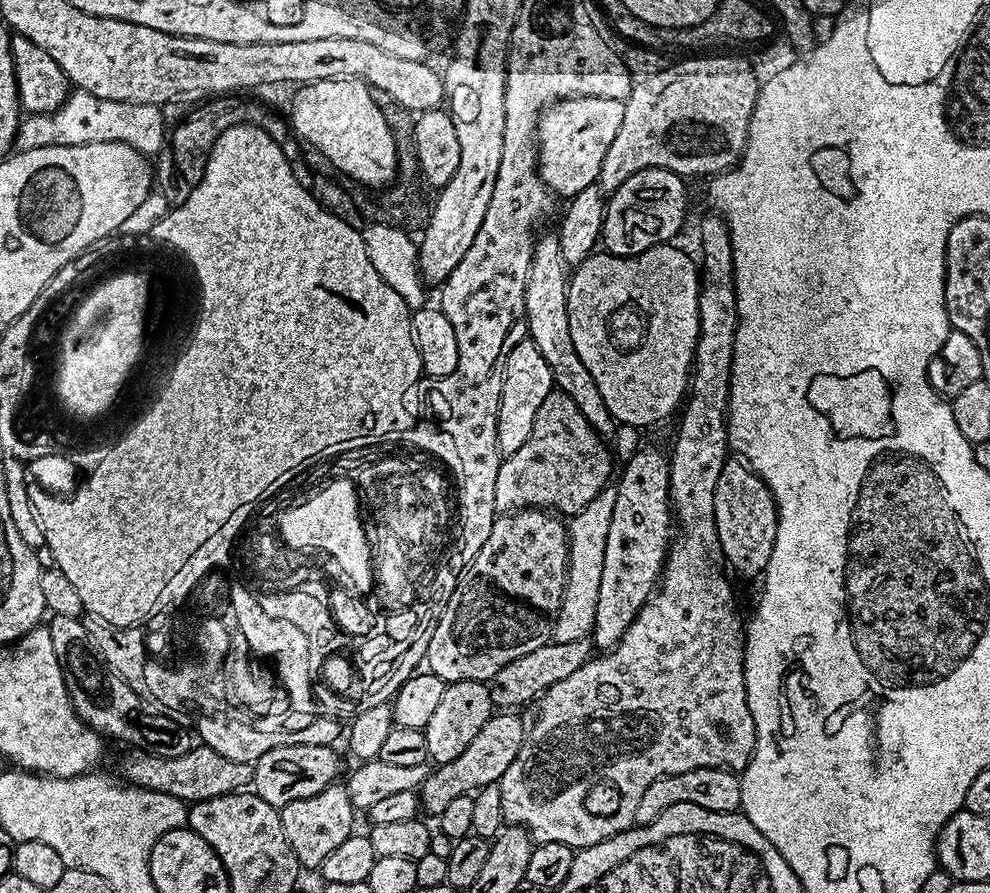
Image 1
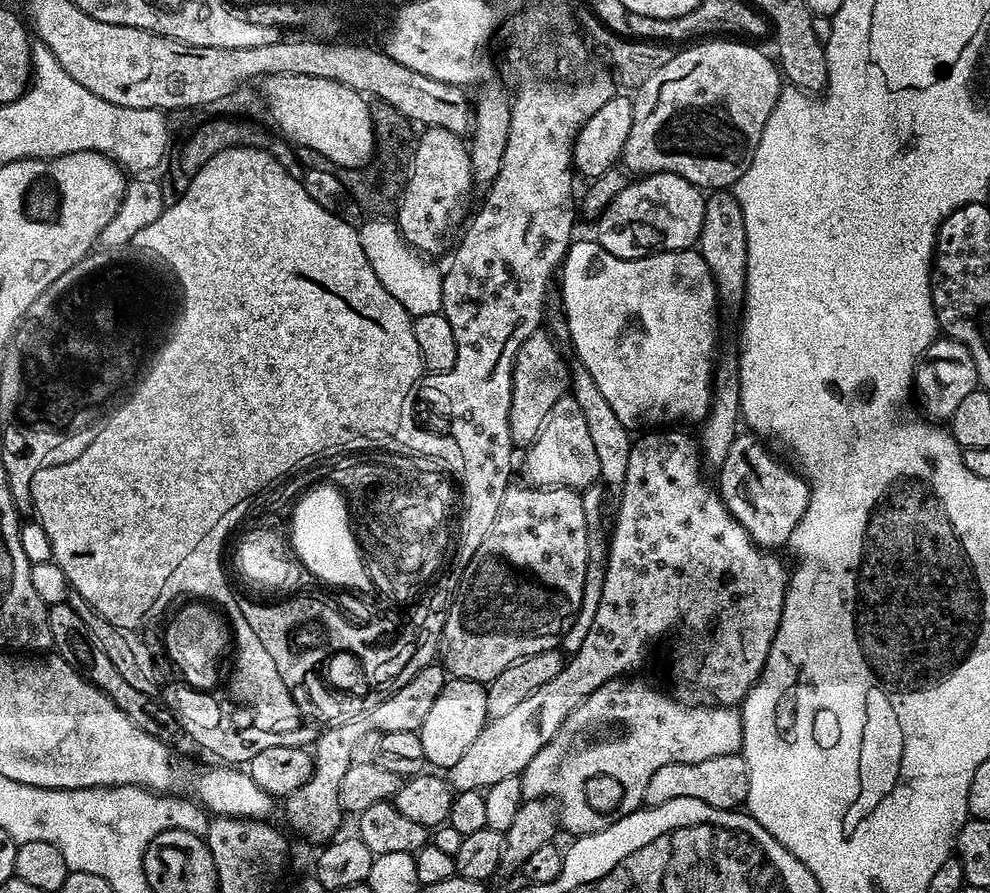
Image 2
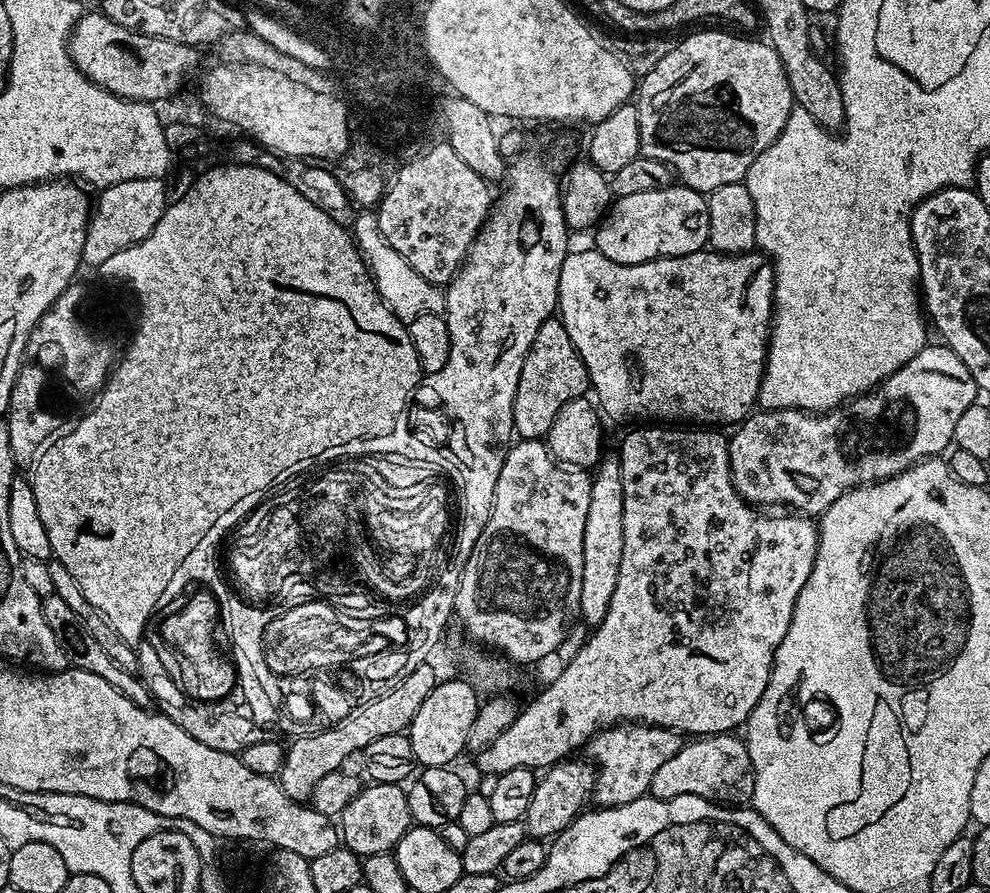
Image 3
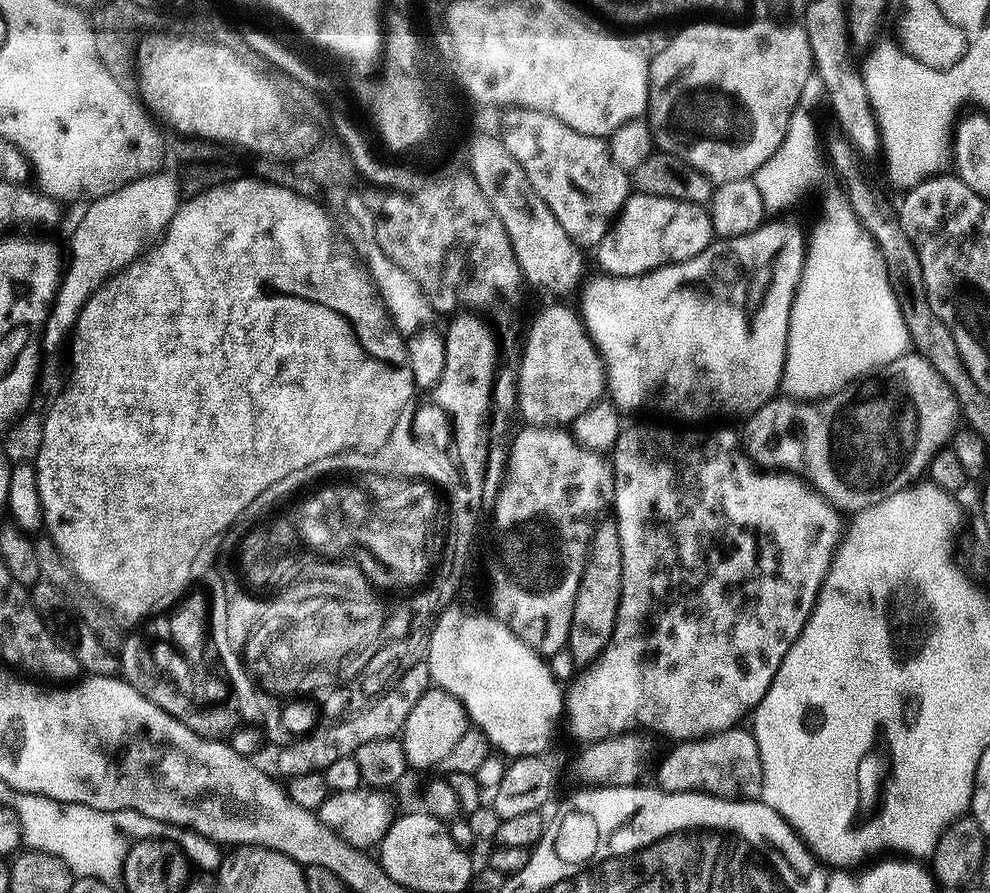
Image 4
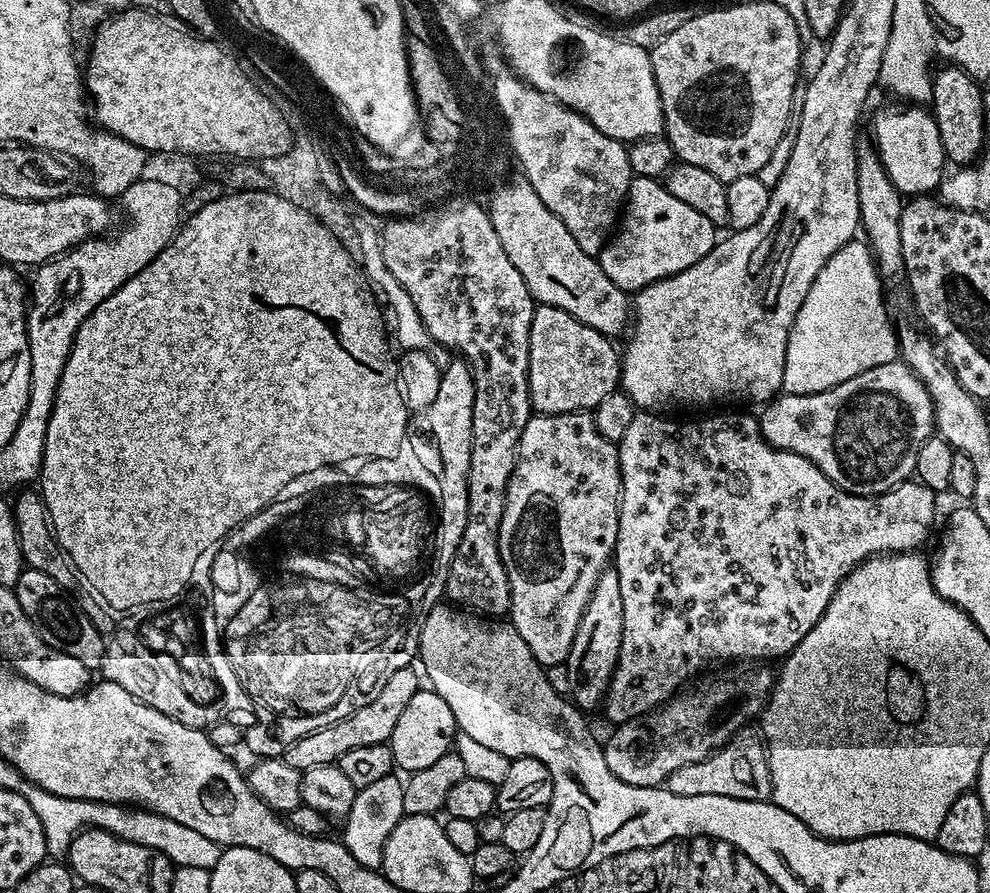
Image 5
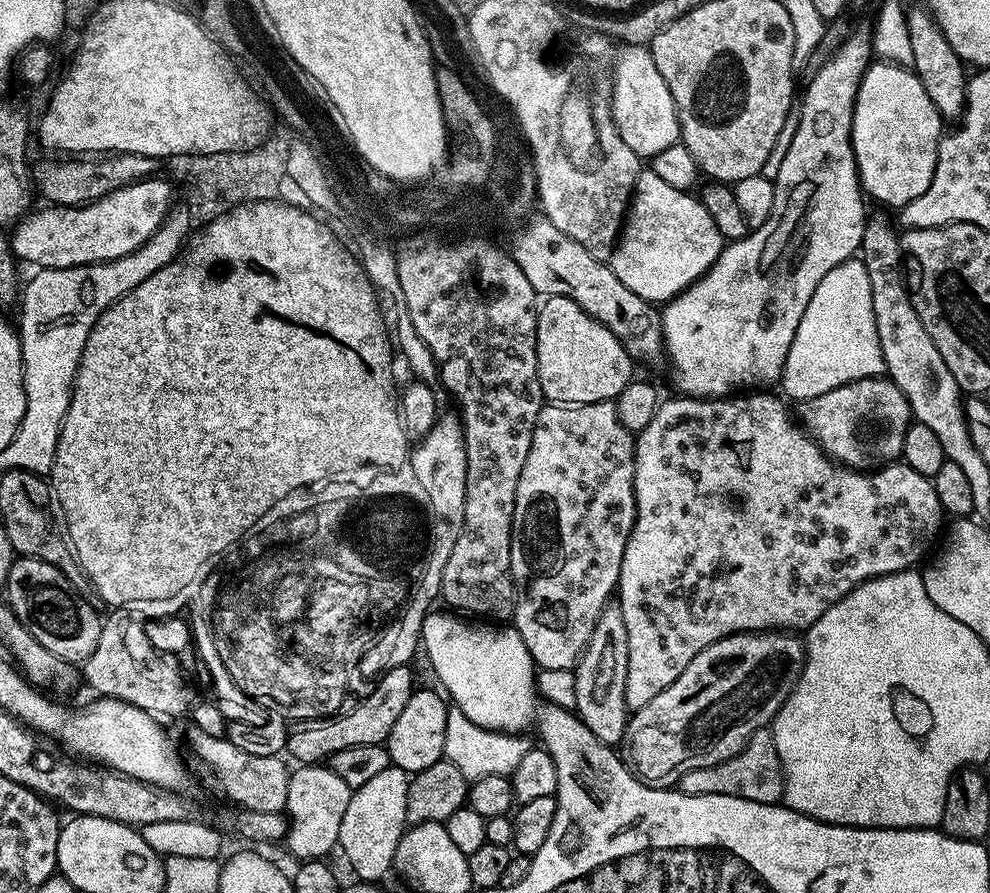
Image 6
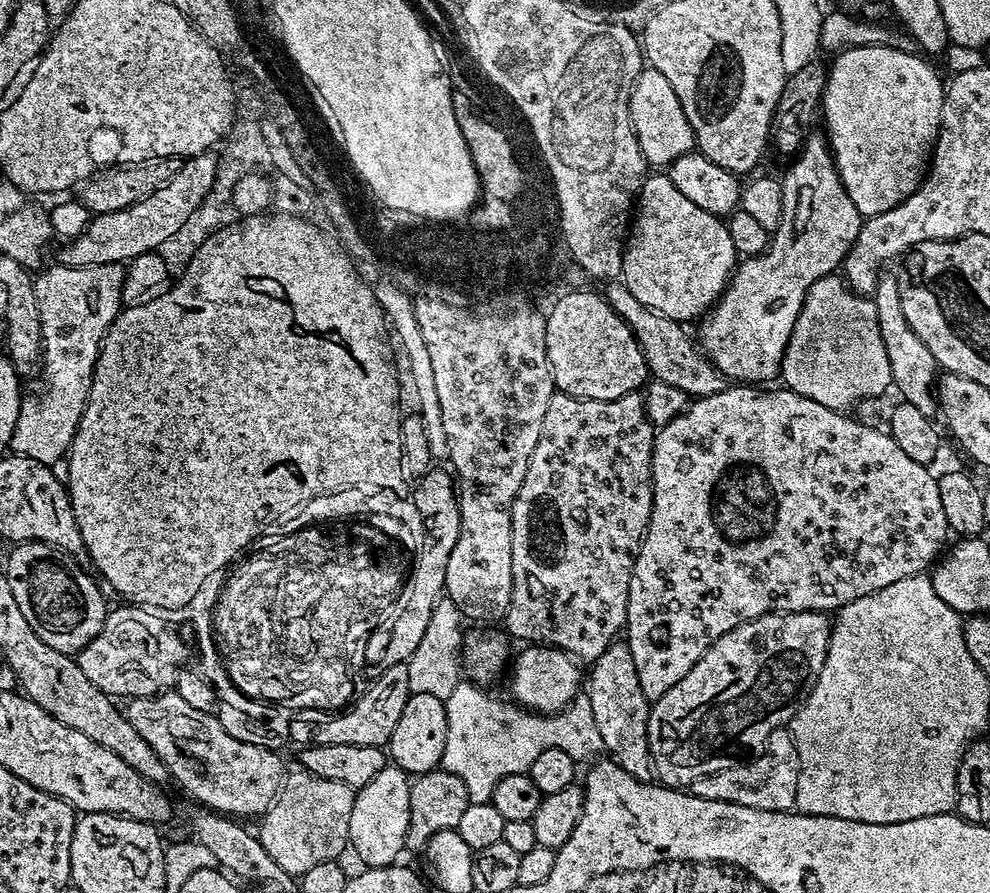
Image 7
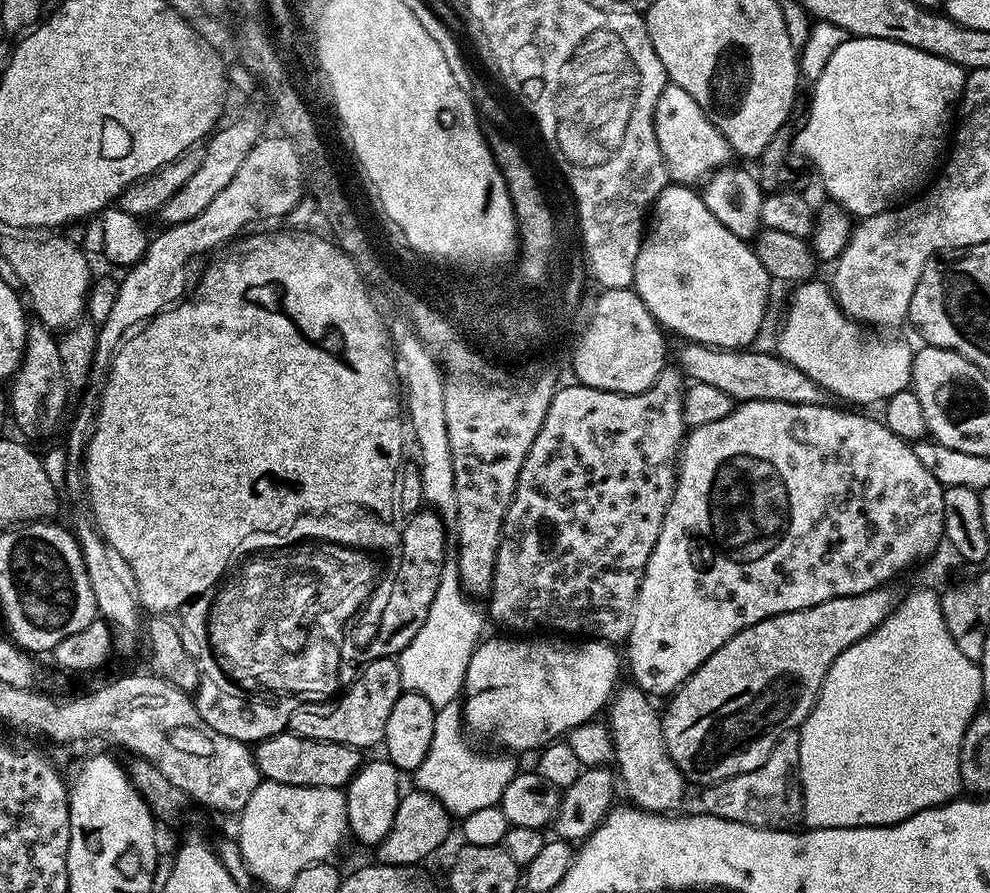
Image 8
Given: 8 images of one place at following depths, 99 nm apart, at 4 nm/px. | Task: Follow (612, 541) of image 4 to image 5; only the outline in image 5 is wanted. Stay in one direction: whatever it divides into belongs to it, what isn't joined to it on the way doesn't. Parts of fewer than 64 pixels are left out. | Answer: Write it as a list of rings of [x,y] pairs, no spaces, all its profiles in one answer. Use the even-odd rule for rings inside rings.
[[[609,566],[598,578],[590,596],[590,602],[578,624],[578,634],[570,646],[566,661],[568,684],[572,687],[571,699],[577,708],[599,709],[612,686],[612,675],[616,672],[616,663],[622,650],[624,615],[622,614],[622,582],[618,582],[615,567]]]

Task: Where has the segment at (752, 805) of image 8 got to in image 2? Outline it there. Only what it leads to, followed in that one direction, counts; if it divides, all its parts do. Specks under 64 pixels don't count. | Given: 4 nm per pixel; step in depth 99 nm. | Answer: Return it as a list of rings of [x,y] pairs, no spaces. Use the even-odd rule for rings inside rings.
[[[722,754],[718,758],[706,758],[706,762],[670,762],[670,766],[662,766],[650,782],[646,782],[644,804],[649,808],[662,806],[662,802],[670,802],[674,798],[698,798],[698,802],[706,802],[715,808],[736,810],[748,799],[748,767],[740,754]]]

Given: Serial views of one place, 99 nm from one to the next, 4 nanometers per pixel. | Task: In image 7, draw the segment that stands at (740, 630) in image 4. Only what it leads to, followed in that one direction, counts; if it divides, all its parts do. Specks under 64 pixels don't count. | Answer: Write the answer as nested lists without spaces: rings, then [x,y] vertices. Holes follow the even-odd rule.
[[[726,386],[718,394],[693,399],[683,412],[656,433],[652,451],[652,513],[648,533],[640,543],[632,567],[626,625],[626,643],[634,658],[638,686],[642,686],[642,694],[646,694],[649,702],[662,698],[670,686],[682,682],[694,662],[698,662],[722,634],[734,630],[734,626],[768,612],[835,613],[866,594],[874,594],[874,590],[882,590],[882,586],[927,573],[949,543],[950,529],[939,498],[939,482],[935,475],[928,473],[931,471],[925,465],[913,462],[883,427],[871,428],[860,420],[844,416],[848,414],[843,411],[814,402],[814,398],[806,398],[787,386],[779,387]]]

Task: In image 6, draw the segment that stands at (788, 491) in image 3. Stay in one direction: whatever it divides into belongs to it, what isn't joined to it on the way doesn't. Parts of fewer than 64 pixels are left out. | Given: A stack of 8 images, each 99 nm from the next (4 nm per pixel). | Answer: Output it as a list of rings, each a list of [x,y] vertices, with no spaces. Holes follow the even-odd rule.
[[[864,376],[861,380],[849,380],[837,388],[826,390],[826,394],[818,394],[813,400],[805,400],[799,405],[798,420],[809,436],[819,444],[827,456],[831,456],[845,468],[857,470],[875,470],[885,464],[899,461],[904,455],[906,430],[913,423],[912,407],[902,394],[900,387],[890,379]]]

